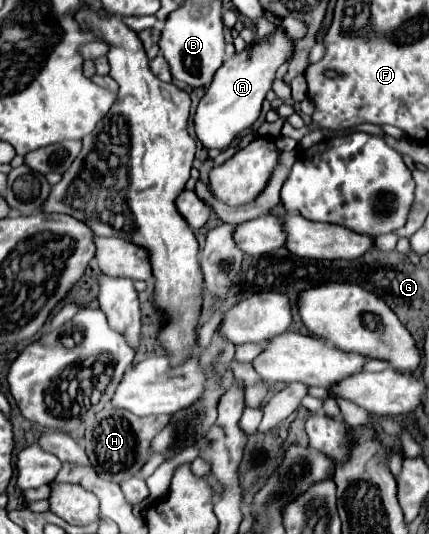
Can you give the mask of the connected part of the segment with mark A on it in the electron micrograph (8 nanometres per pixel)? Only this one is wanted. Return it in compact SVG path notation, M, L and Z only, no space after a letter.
M278 26L266 38L252 42L242 52L234 52L234 56L230 56L218 68L194 116L196 136L204 148L228 148L246 128L258 120L264 96L268 90L272 90L276 70L294 54L294 42L296 40Z

